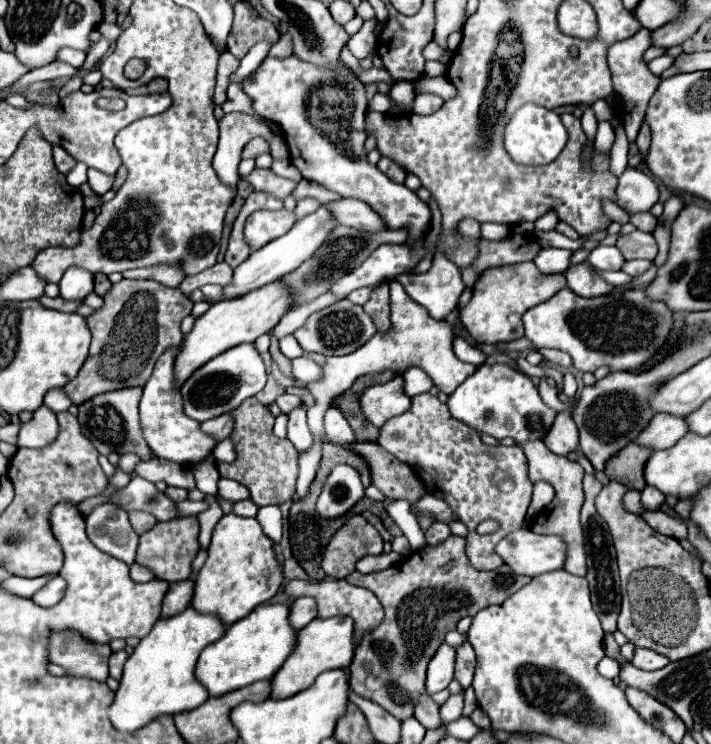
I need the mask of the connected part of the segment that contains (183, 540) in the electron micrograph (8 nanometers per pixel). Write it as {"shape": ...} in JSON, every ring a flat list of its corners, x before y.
{"shape":[[188,516,188,518,176,518,170,522,158,522,152,530,144,532,140,536,138,544,138,554,136,562,140,566,146,566,154,572,156,578,166,580,166,582,180,582,190,576,190,564,198,552,198,518]]}

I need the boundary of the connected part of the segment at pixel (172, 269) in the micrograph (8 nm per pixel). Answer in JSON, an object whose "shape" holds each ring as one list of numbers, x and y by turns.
{"shape":[[158,264,158,266,148,266,148,268,136,268,136,270,126,270,122,272,124,278,148,278,162,282,164,286,178,286,182,278,186,276,182,270,182,264]]}

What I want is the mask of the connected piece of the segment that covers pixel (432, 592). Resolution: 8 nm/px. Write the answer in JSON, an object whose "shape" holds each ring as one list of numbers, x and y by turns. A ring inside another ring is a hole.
{"shape":[[448,536,442,544,416,550,410,558,400,560,382,572,352,572,346,576,350,584,372,590,386,612,382,624,370,636,364,636,362,646,356,648,350,664,350,688,358,696,374,700,398,720,412,716,414,704,424,692,426,666,442,644,442,636,456,628,458,618,474,616,490,604,502,604,502,600,530,582,530,578,510,572,506,564,492,572,474,570,466,558,464,546,466,540,462,536]]}

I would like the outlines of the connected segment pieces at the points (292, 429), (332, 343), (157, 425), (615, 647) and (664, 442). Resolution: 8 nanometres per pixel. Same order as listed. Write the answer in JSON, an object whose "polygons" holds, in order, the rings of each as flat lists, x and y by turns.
{"polygons":[[[306,406,296,408,288,414,288,440,296,446,298,452,308,452,314,446,314,436,306,424]],[[342,300,324,310,310,314,308,320,304,322,304,326,300,326,294,332,294,338,298,340,298,344,304,352,318,352,324,356,344,356,344,354,358,350,374,334,376,334,376,328,374,328,372,320,366,316,366,312,362,310,362,306,352,304,350,300]],[[170,348,158,358,158,364,154,366,150,380,146,382,140,400,140,424,154,456,178,464,198,464,208,452,214,450,216,442,210,436,198,432,198,422,190,420,182,412,182,396,174,388,174,376,172,376,172,366,178,350,180,348]],[[605,634,605,636,608,637,604,637,604,649,606,656,617,660,620,665,627,663,627,660,619,654,620,646,616,643,615,639,612,638,613,634]],[[656,414,648,426,634,438,634,444,648,450,666,450,686,434,684,418,670,414]]]}

